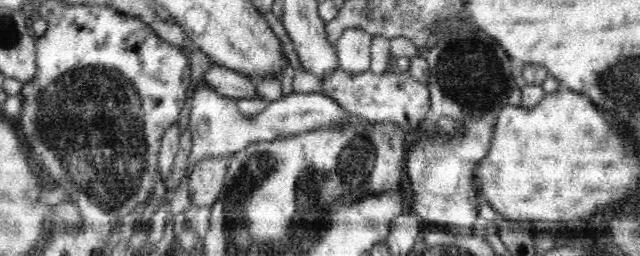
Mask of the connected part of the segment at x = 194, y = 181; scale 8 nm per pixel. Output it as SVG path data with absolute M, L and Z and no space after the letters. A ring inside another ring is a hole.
M205 157L189 176L189 201L191 205L212 207L223 191L227 175L228 157Z

